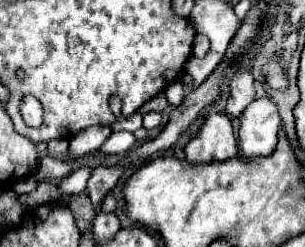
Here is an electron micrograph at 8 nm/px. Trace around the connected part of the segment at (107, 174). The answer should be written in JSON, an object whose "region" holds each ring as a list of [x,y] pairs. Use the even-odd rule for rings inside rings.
{"region":[[[123,162],[123,164],[115,166],[115,168],[101,168],[101,166],[99,166],[99,168],[95,168],[95,170],[91,172],[85,190],[87,190],[87,196],[89,196],[89,200],[91,200],[91,204],[93,204],[95,208],[101,206],[103,196],[119,182],[119,178],[121,178],[121,174],[125,172],[125,168],[127,168],[127,162]]]}

